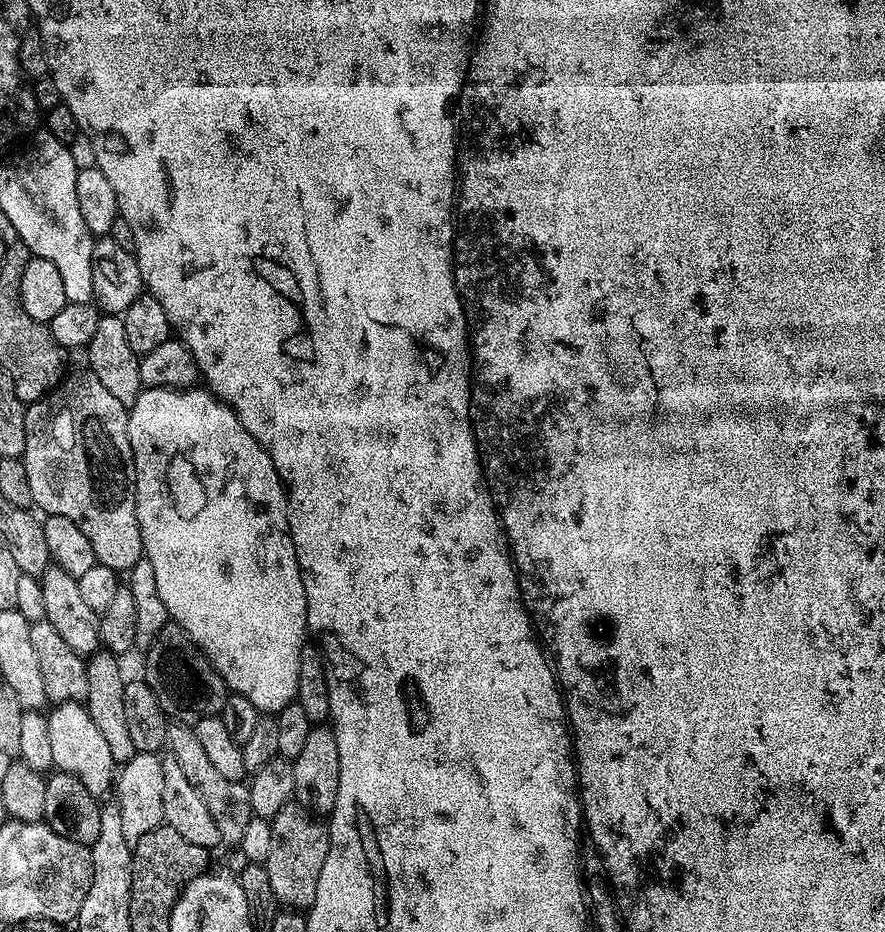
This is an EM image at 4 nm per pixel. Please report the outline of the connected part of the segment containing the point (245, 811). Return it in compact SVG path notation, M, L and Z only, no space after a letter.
M183 722L169 723L166 748L174 758L174 762L178 762L182 774L186 774L187 780L196 787L198 794L206 802L214 822L218 825L221 841L225 845L227 843L232 844L232 846L239 845L242 833L253 817L247 783L231 780L220 773L217 767L210 762L210 757L206 754L206 749L202 747L202 742L198 742L195 727Z

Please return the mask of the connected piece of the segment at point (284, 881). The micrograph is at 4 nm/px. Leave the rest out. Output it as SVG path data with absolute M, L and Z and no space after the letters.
M289 802L278 810L270 823L270 854L266 867L270 874L270 890L274 890L277 901L292 910L307 910L314 902L318 890L318 874L328 853L328 830L309 809L299 802Z

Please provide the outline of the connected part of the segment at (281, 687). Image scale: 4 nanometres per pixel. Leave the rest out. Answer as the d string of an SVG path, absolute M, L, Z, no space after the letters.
M200 386L191 388L144 388L138 394L134 406L128 409L128 433L130 450L136 463L136 513L142 530L144 556L154 566L154 579L158 582L158 598L166 606L171 623L182 626L196 647L211 660L220 673L229 693L250 698L262 714L277 714L296 699L298 690L298 666L302 646L306 643L304 632L309 631L304 573L294 550L290 523L290 497L280 479L278 470L267 449L255 440L250 430L236 416L235 408L229 406L219 395Z

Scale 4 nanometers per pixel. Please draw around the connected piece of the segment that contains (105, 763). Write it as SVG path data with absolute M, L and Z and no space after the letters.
M61 700L53 708L56 709L47 713L50 750L54 754L53 765L93 798L111 793L118 775L118 765L110 754L106 738L98 730L98 726L94 726L94 718L90 718L87 707L78 700Z

